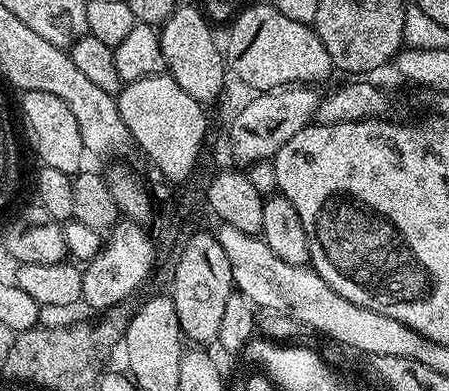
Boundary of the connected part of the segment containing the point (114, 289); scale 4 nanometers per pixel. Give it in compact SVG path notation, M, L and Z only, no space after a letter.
M128 218L118 219L111 231L104 237L99 254L88 261L83 268L82 301L93 308L108 310L129 295L136 293L144 280L154 273L157 249L154 237L144 232L140 223Z

